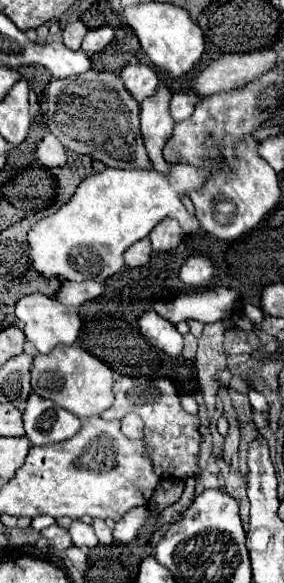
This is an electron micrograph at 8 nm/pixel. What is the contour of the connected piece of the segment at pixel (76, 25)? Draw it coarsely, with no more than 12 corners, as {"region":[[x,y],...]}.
{"region":[[82,21],[68,23],[62,31],[64,45],[80,49],[86,27]]}

